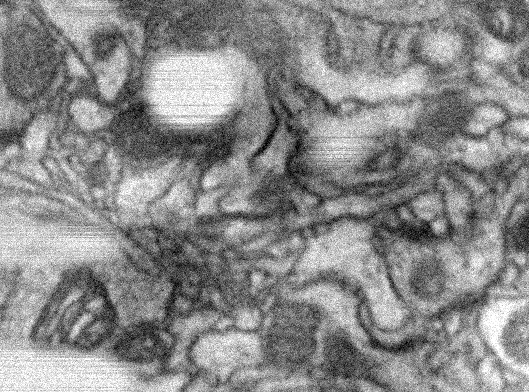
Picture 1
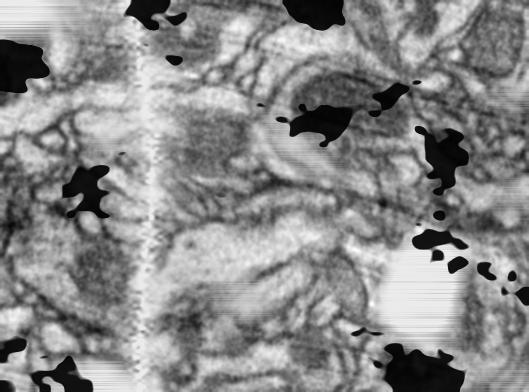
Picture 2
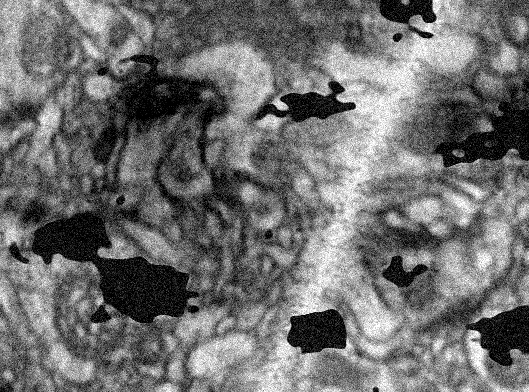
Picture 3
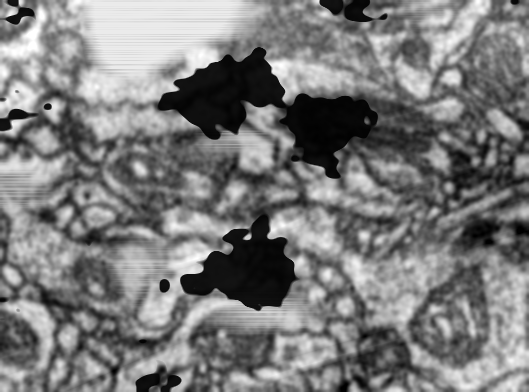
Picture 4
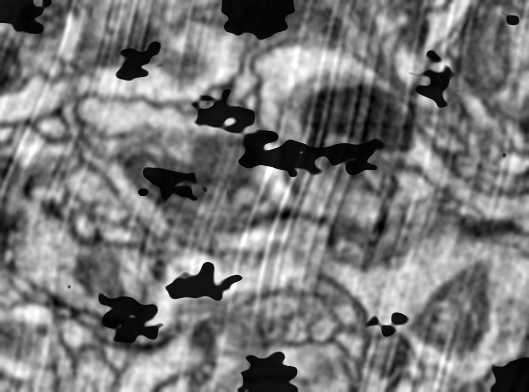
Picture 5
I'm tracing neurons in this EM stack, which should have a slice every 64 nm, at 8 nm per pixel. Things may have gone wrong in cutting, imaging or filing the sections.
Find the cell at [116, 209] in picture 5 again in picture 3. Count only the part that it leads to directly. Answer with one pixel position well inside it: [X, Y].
[423, 210]

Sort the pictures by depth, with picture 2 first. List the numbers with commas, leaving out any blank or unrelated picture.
2, 5, 4, 1, 3

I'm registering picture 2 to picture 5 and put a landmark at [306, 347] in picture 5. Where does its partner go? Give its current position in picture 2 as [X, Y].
[300, 337]

